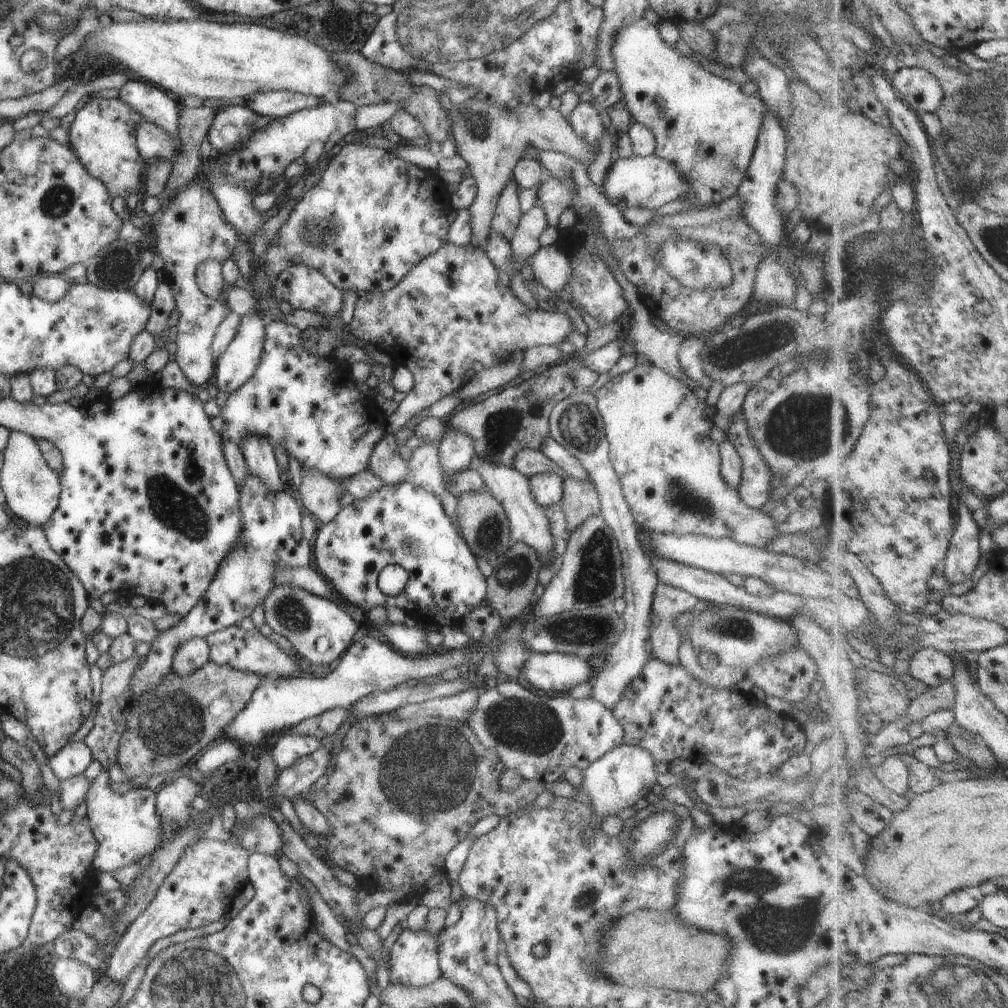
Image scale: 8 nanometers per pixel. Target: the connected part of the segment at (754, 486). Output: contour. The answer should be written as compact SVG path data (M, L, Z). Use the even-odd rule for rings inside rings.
M740 410L731 420L726 438L733 444L741 459L742 471L736 488L739 498L748 507L760 510L770 499L768 496L772 486L769 479L772 474L748 435L747 425L740 415Z

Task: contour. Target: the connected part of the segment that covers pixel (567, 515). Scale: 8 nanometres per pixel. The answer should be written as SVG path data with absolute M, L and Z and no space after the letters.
M565 474L562 499L559 502L564 514L566 529L571 532L589 515L600 512L599 497L590 479L576 479Z

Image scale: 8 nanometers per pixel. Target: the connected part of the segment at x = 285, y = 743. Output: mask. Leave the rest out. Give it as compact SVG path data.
M285 732L278 737L271 752L274 763L280 770L292 766L298 758L311 754L319 746L320 742L316 738Z

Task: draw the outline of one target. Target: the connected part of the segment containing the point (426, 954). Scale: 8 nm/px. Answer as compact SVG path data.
M405 928L390 950L389 983L419 988L440 977L438 942L431 934Z

